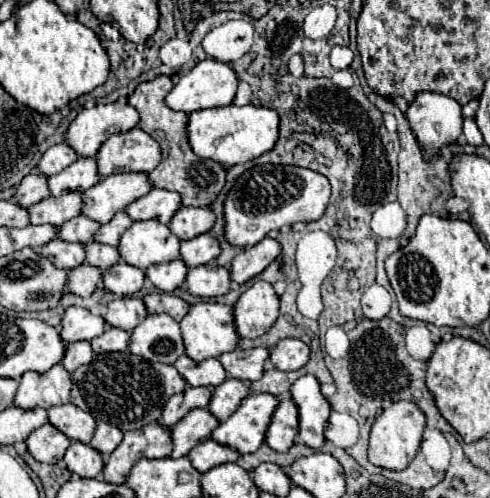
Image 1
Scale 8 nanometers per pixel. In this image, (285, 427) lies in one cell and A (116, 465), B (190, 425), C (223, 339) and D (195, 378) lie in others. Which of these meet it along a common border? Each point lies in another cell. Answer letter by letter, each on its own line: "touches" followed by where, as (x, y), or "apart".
A: apart
B: apart
C: apart
D: apart

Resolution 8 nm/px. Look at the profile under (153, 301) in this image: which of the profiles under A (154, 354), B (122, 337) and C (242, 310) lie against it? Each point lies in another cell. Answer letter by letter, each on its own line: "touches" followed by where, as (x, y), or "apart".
A: touches (166, 314)
B: apart
C: apart

